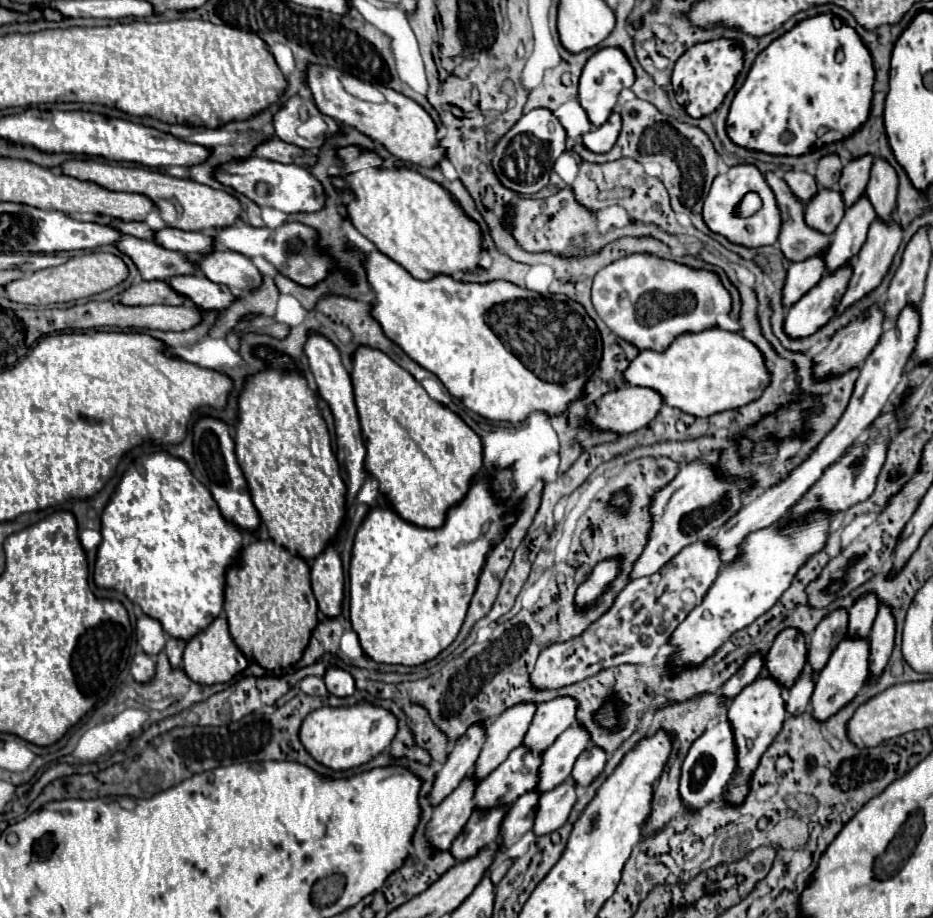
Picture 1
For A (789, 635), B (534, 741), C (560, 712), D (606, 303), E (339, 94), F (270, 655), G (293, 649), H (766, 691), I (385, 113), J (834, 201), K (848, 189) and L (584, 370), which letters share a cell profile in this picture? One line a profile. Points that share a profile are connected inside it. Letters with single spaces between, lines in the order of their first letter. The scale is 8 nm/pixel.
A
B C
D
E I
F G
H
J
K
L

